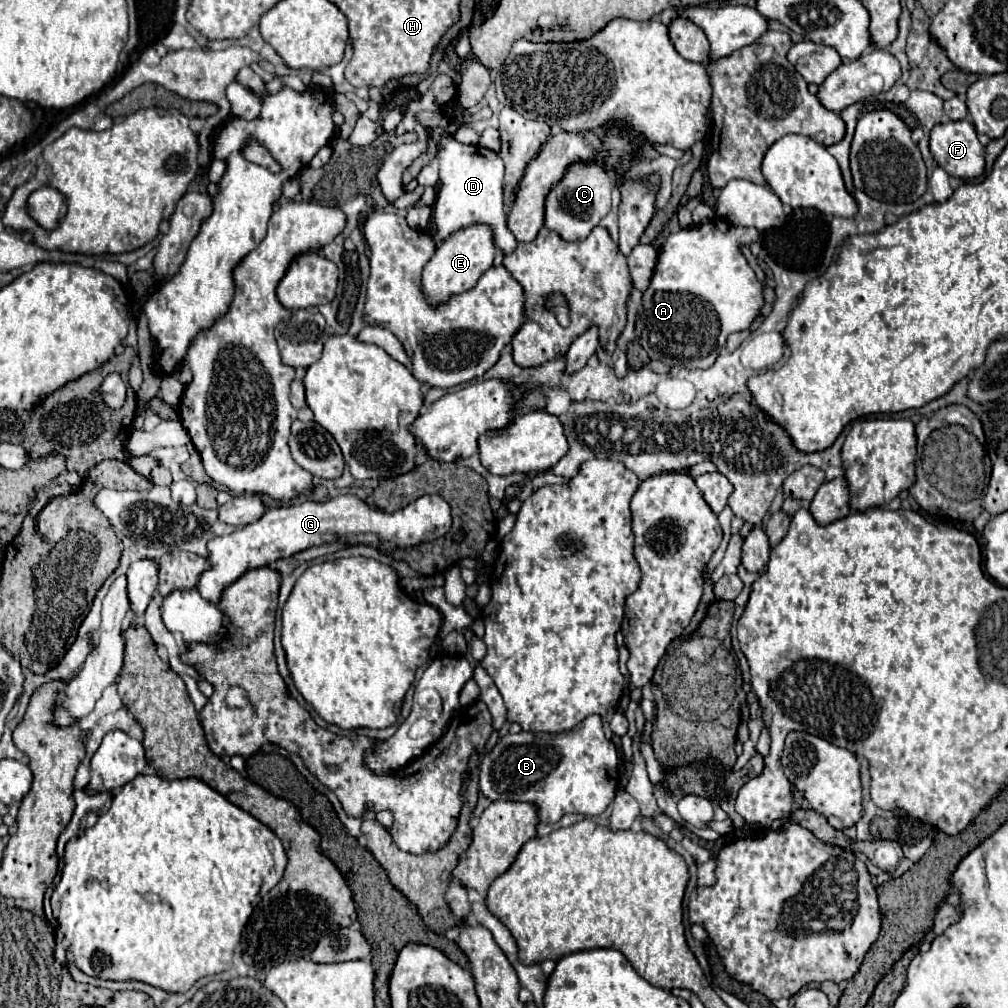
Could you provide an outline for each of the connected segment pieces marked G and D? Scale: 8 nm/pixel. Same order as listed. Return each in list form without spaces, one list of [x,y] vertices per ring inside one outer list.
[[[351,493],[329,497],[321,503],[305,501],[299,505],[275,507],[269,509],[257,523],[245,525],[233,531],[231,535],[215,537],[209,541],[207,547],[211,553],[211,569],[201,575],[197,591],[203,599],[217,605],[223,589],[231,585],[235,579],[239,579],[245,571],[265,567],[277,559],[291,557],[303,549],[333,543],[333,539],[339,539],[347,545],[369,545],[381,551],[395,551],[401,545],[419,545],[425,541],[425,537],[437,535],[439,531],[442,537],[445,535],[445,529],[451,529],[451,509],[439,495],[423,495],[417,501],[393,513],[369,507],[363,499]]]
[[[449,133],[441,135],[437,149],[439,177],[443,185],[439,187],[433,205],[433,221],[437,227],[435,239],[443,241],[453,231],[473,223],[489,223],[495,229],[497,247],[501,247],[505,253],[511,253],[517,247],[517,239],[507,229],[503,213],[503,159],[485,147],[463,145]]]

